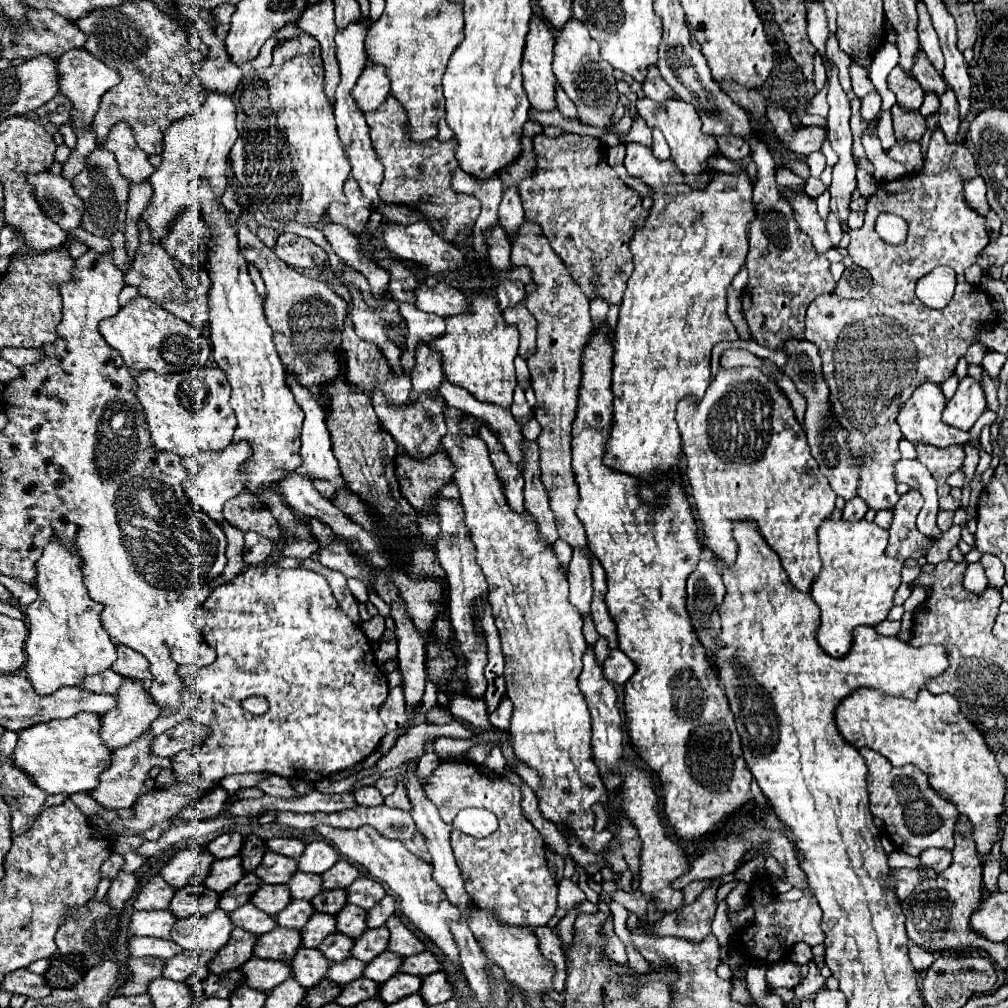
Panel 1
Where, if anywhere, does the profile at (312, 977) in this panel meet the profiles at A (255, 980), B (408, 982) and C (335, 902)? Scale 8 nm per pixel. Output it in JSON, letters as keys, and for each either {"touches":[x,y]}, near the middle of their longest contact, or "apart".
{"A":{"touches":[291,969]},"B":"apart","C":"apart"}

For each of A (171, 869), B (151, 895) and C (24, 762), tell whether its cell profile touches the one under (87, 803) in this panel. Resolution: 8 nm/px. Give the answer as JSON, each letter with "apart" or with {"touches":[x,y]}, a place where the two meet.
{"A":"apart","B":"apart","C":{"touches":[77,792]}}

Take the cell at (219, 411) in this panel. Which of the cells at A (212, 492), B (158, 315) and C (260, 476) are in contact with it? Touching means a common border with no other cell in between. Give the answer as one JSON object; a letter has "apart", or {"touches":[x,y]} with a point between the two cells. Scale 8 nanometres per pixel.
{"A":{"touches":[208,450]},"B":{"touches":[169,373]},"C":{"touches":[229,401]}}

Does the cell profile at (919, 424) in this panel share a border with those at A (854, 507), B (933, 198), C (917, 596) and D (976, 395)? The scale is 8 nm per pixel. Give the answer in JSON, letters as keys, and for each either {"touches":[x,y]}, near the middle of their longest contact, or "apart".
{"A":"apart","B":{"touches":[908,399]},"C":"apart","D":{"touches":[946,423]}}

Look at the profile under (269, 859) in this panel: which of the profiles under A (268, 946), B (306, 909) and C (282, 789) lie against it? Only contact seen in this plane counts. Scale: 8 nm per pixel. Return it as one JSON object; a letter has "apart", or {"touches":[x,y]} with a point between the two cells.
{"A":"apart","B":"apart","C":"apart"}

